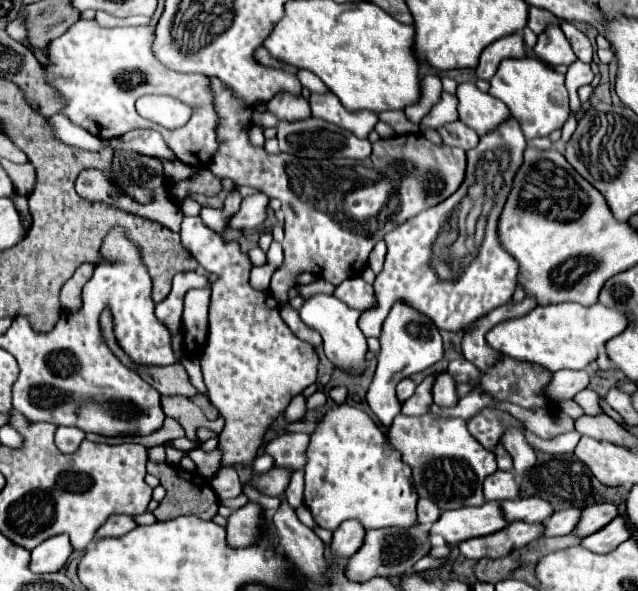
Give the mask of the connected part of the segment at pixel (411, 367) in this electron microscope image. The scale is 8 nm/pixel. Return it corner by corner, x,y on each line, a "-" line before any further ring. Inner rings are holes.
397,301
389,311
381,329
379,343
381,349
377,353
377,371
367,391
367,403
375,413
375,417
379,419
379,423
387,427
391,425
393,417
401,413
401,403
395,397
395,385
401,379
413,373
421,373
429,369
433,363
437,363
443,357
443,343
441,343
439,329
433,325
433,321
429,321
429,317
425,317
423,313
417,313
417,309
413,309
405,301

